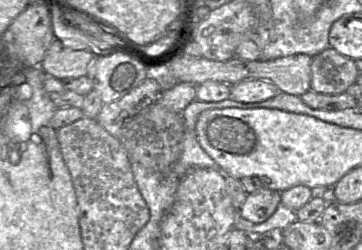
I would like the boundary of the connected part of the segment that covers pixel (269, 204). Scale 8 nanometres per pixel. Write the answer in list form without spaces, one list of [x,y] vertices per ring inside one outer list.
[[[262,187],[249,193],[240,208],[240,215],[253,223],[262,223],[269,219],[281,203],[281,192]]]

